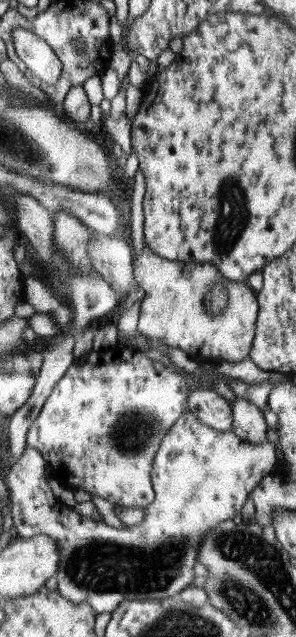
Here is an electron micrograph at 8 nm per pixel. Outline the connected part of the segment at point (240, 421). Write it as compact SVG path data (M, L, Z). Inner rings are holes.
M237 399L232 402L231 409L233 433L252 444L266 439L269 427L266 424L262 410L244 399Z

